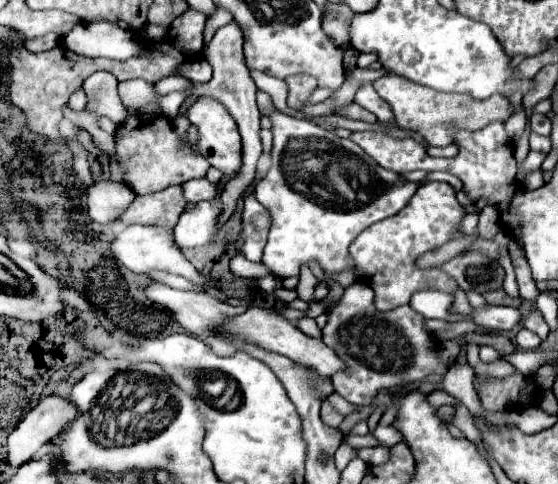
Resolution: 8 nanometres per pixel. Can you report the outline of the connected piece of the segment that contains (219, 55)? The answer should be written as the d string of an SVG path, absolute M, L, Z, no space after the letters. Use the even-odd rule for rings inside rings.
M229 22L225 26L221 26L215 36L211 38L211 42L203 48L203 56L207 56L209 64L213 66L213 78L206 83L190 82L187 92L171 92L171 94L165 94L163 100L159 100L159 108L161 112L167 116L167 118L175 118L175 114L179 112L183 100L187 96L213 96L215 100L219 100L221 104L225 104L225 108L229 110L229 114L235 118L237 126L239 126L239 132L241 132L241 138L243 138L243 166L239 170L237 176L233 176L223 192L221 192L221 206L223 206L223 212L219 216L219 226L223 226L227 222L227 218L233 214L235 210L235 204L237 204L237 198L243 194L243 190L253 182L255 178L255 166L257 166L257 160L263 152L263 146L261 146L261 138L259 138L259 110L257 110L257 102L255 102L255 94L257 94L257 86L249 74L249 68L245 66L245 56L243 56L243 32L241 28L235 24L235 22Z

